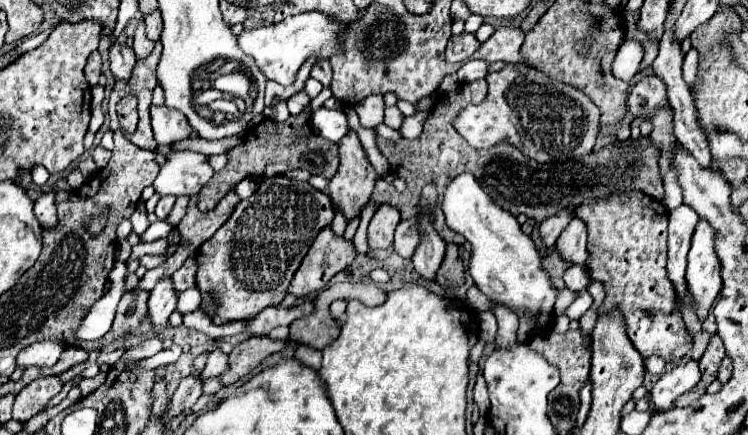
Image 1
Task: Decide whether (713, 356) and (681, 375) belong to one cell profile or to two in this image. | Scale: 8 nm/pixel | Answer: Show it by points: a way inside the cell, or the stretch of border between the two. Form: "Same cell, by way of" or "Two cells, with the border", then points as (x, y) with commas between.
Two cells, with the border (675, 407), (675, 401), (678, 401), (678, 398), (682, 397), (686, 392), (692, 391), (692, 388), (700, 382), (699, 362)

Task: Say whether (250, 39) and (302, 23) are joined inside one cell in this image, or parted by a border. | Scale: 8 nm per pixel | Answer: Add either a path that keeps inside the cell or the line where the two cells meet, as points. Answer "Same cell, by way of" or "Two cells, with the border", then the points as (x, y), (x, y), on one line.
Same cell, by way of (276, 35)

